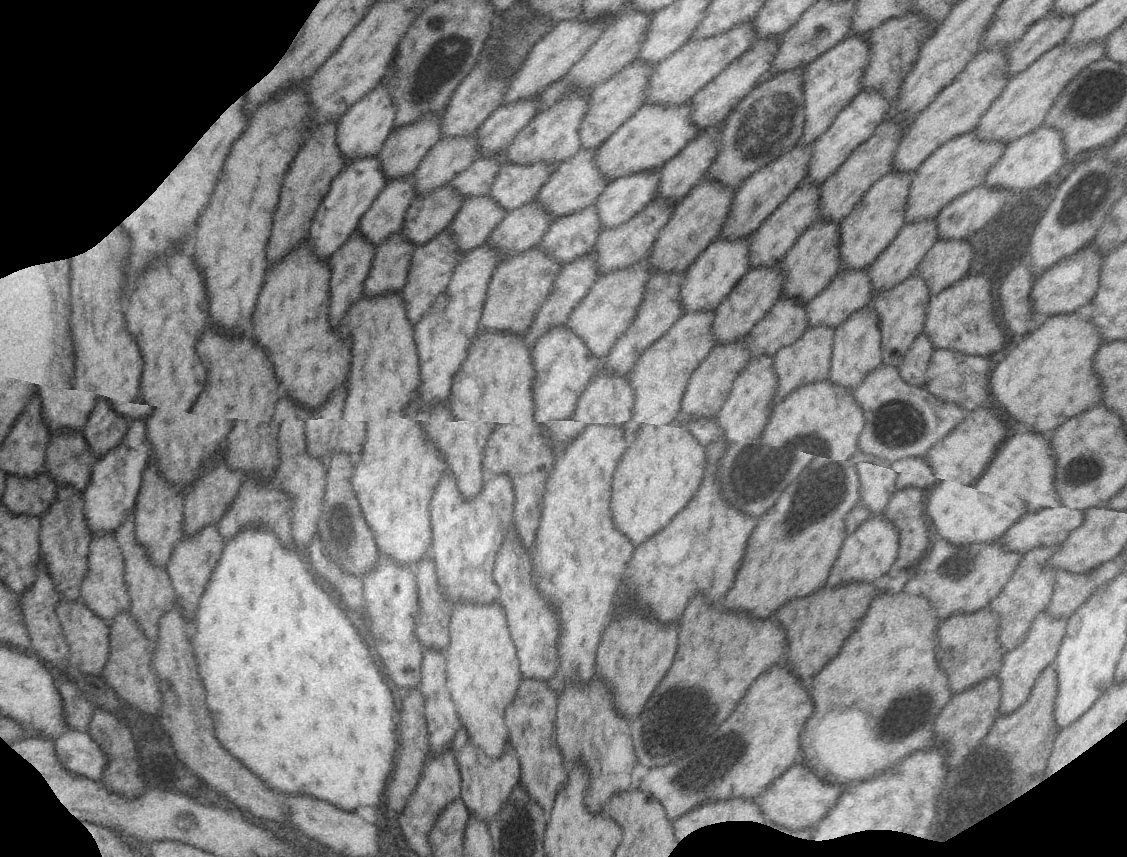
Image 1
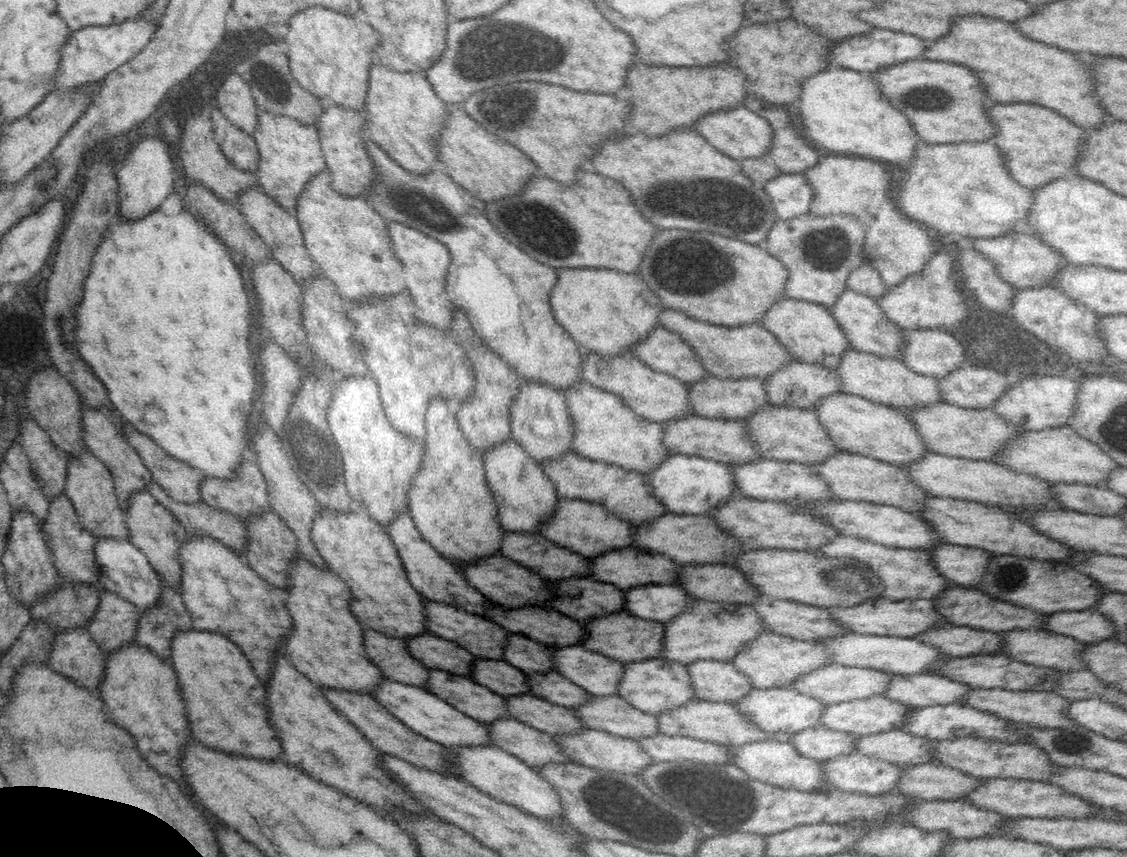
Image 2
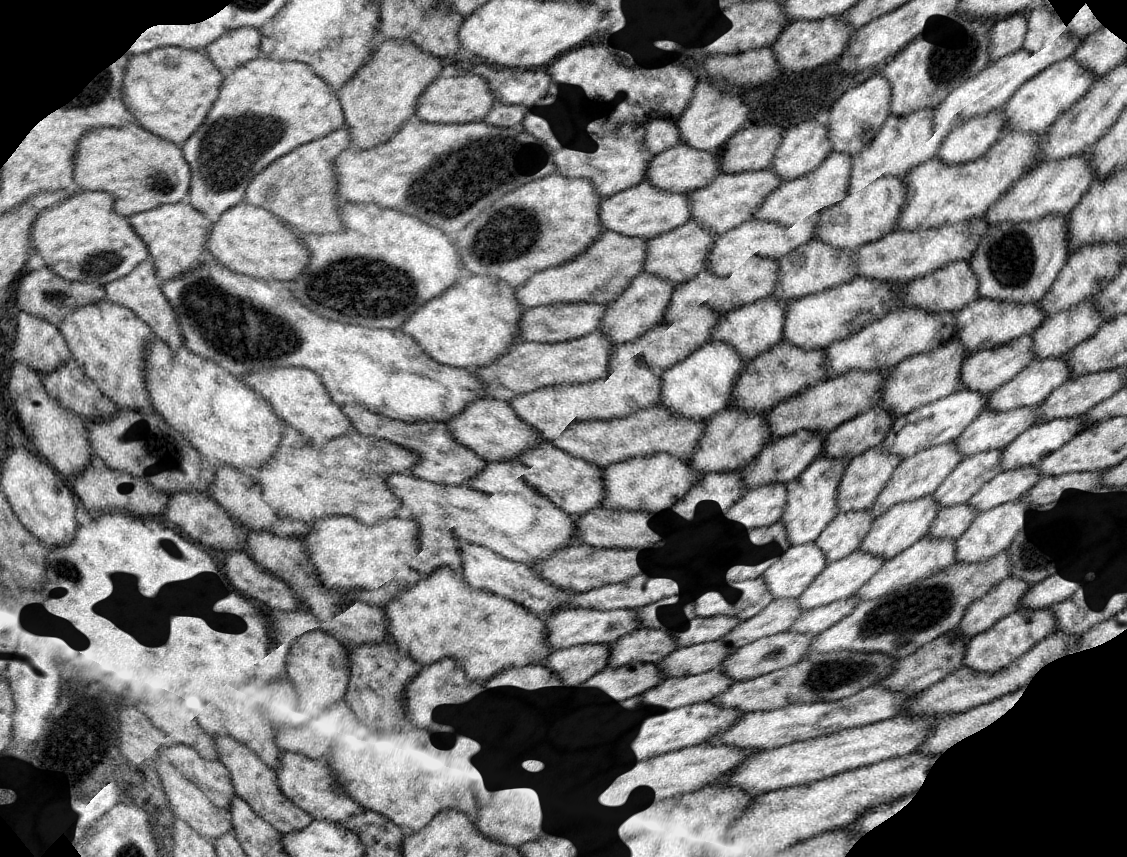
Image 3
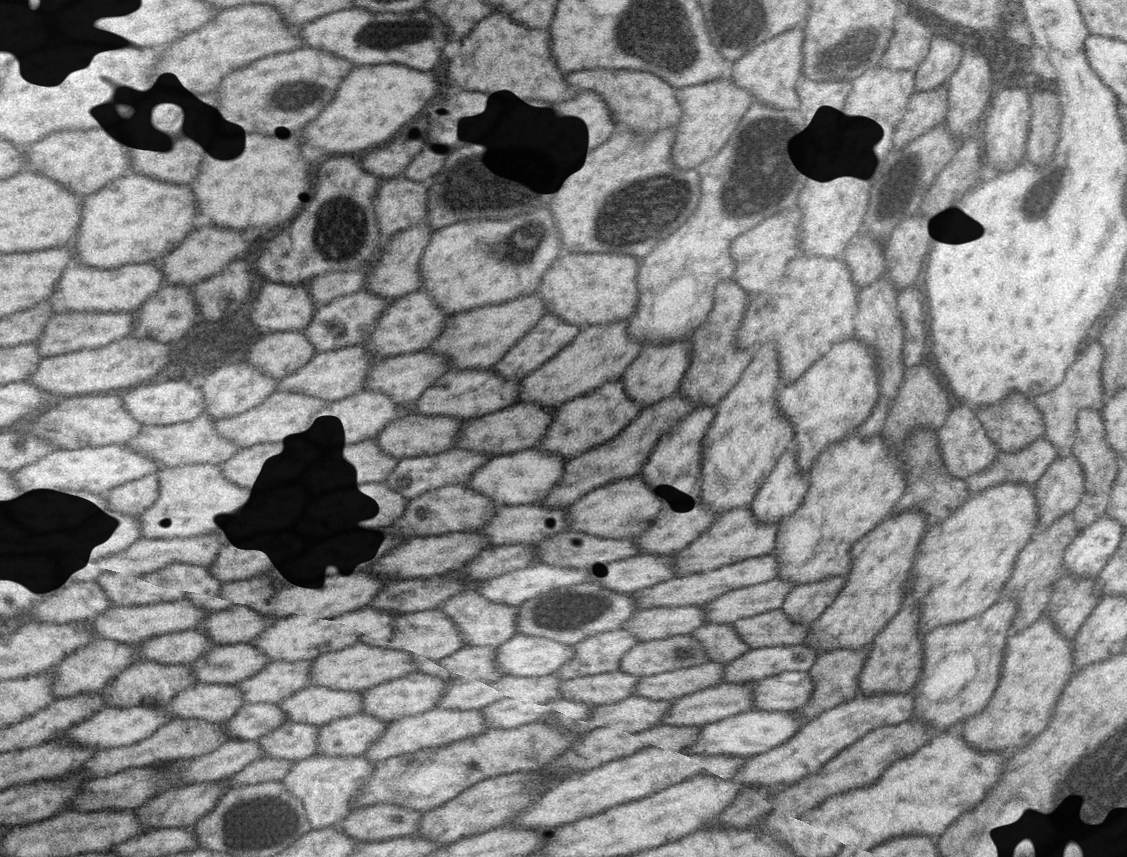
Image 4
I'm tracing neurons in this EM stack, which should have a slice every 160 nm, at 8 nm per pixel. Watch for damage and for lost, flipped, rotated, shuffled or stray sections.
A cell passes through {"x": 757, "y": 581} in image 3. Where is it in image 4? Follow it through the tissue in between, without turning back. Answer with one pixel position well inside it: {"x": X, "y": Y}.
{"x": 597, "y": 654}

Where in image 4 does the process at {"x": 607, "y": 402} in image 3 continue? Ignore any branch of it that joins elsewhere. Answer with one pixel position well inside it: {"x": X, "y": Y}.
{"x": 573, "y": 428}

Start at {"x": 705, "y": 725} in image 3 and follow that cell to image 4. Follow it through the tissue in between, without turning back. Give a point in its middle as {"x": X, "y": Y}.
{"x": 748, "y": 734}

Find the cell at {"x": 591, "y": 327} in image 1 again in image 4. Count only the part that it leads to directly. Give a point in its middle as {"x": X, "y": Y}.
{"x": 624, "y": 509}

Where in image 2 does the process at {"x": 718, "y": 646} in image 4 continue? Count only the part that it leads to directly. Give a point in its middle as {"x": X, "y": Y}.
{"x": 500, "y": 677}

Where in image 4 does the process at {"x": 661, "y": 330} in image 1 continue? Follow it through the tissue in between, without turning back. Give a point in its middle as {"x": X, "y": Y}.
{"x": 628, "y": 453}

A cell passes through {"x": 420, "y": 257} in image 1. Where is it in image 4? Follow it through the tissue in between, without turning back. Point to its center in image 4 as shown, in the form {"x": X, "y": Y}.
{"x": 746, "y": 602}

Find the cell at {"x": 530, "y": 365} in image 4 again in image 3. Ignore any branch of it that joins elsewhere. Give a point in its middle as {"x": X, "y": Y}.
{"x": 547, "y": 324}

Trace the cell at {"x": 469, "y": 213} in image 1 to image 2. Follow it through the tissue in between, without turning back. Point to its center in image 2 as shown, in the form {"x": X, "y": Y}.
{"x": 527, "y": 654}

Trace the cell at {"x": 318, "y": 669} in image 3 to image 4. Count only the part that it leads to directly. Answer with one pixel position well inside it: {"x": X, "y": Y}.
{"x": 966, "y": 449}

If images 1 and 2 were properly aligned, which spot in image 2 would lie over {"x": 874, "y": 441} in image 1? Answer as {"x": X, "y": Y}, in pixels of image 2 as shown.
{"x": 801, "y": 251}

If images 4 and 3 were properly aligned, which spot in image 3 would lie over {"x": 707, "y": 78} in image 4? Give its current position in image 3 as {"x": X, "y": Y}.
{"x": 201, "y": 205}

